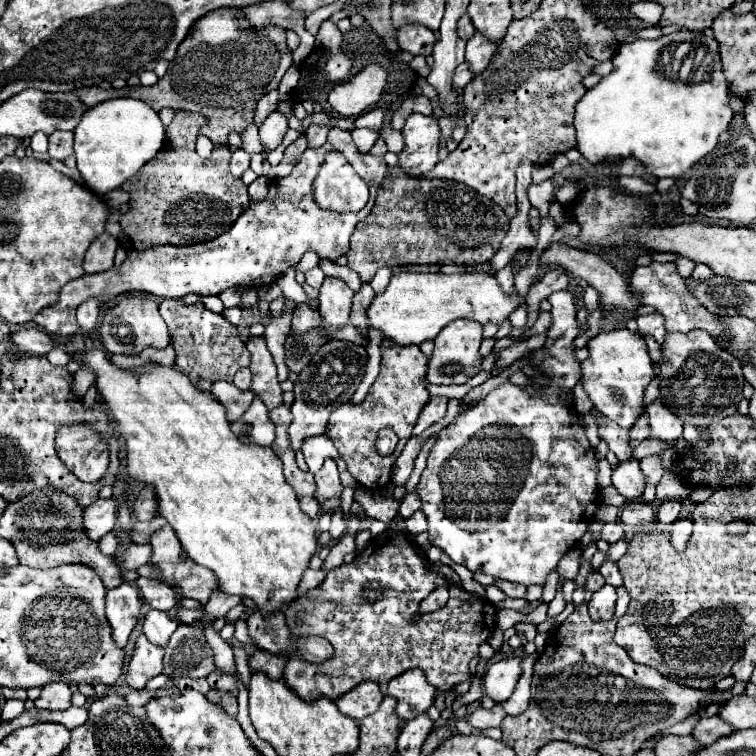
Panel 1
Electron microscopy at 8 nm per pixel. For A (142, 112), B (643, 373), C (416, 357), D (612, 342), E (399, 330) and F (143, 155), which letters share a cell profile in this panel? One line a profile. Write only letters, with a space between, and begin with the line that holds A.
A F
B D
C
E

